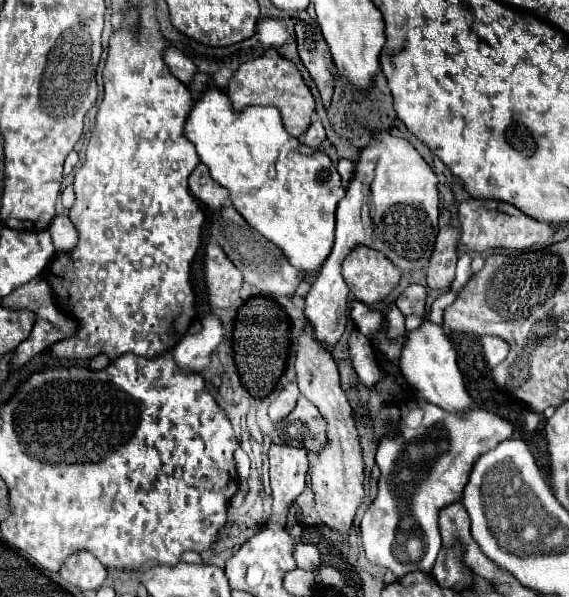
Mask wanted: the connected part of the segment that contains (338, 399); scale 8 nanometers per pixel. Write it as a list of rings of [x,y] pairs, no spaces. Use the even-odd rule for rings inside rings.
[[[303,333],[299,341],[299,351],[297,351],[297,385],[299,391],[321,411],[321,415],[327,421],[327,437],[329,445],[317,455],[317,463],[313,467],[313,491],[315,491],[315,501],[317,501],[317,511],[321,515],[323,525],[331,527],[333,531],[347,535],[355,511],[363,501],[363,459],[361,459],[361,447],[359,447],[359,435],[355,429],[353,413],[349,407],[349,401],[345,397],[345,391],[341,387],[339,379],[339,369],[337,363],[333,361],[331,353],[319,345],[317,341],[311,339],[311,335]]]

